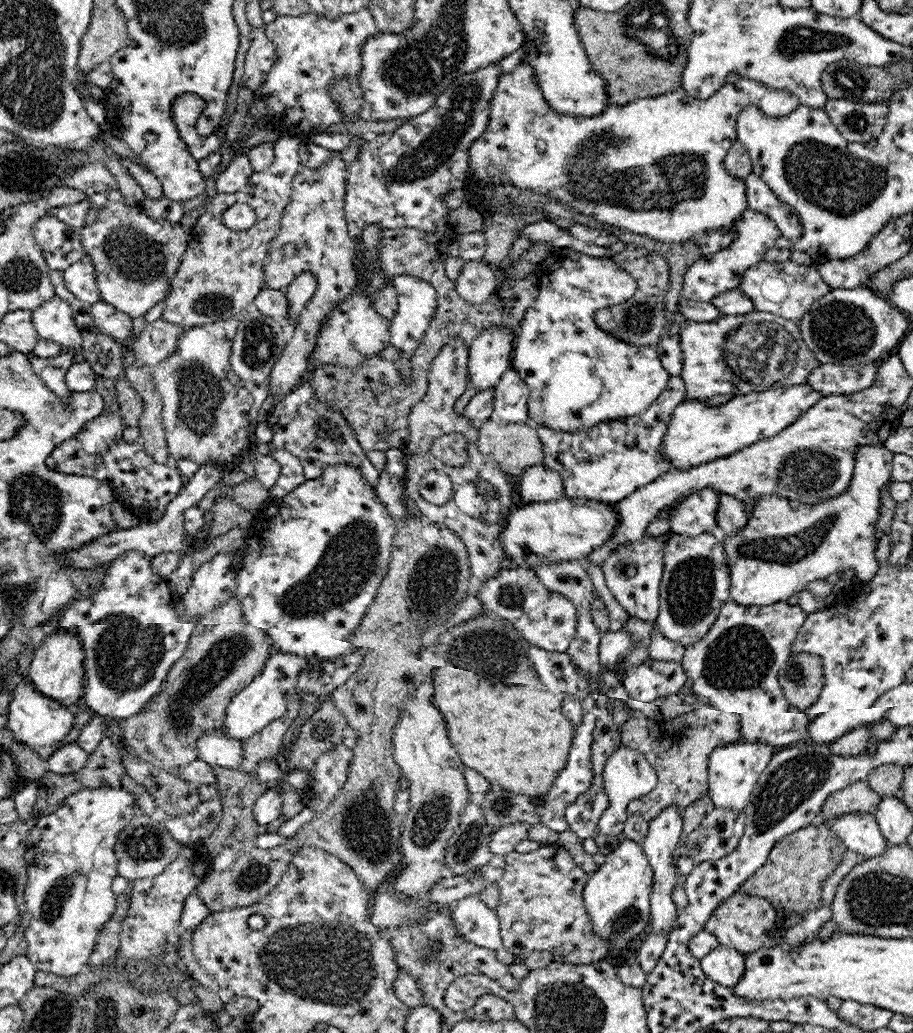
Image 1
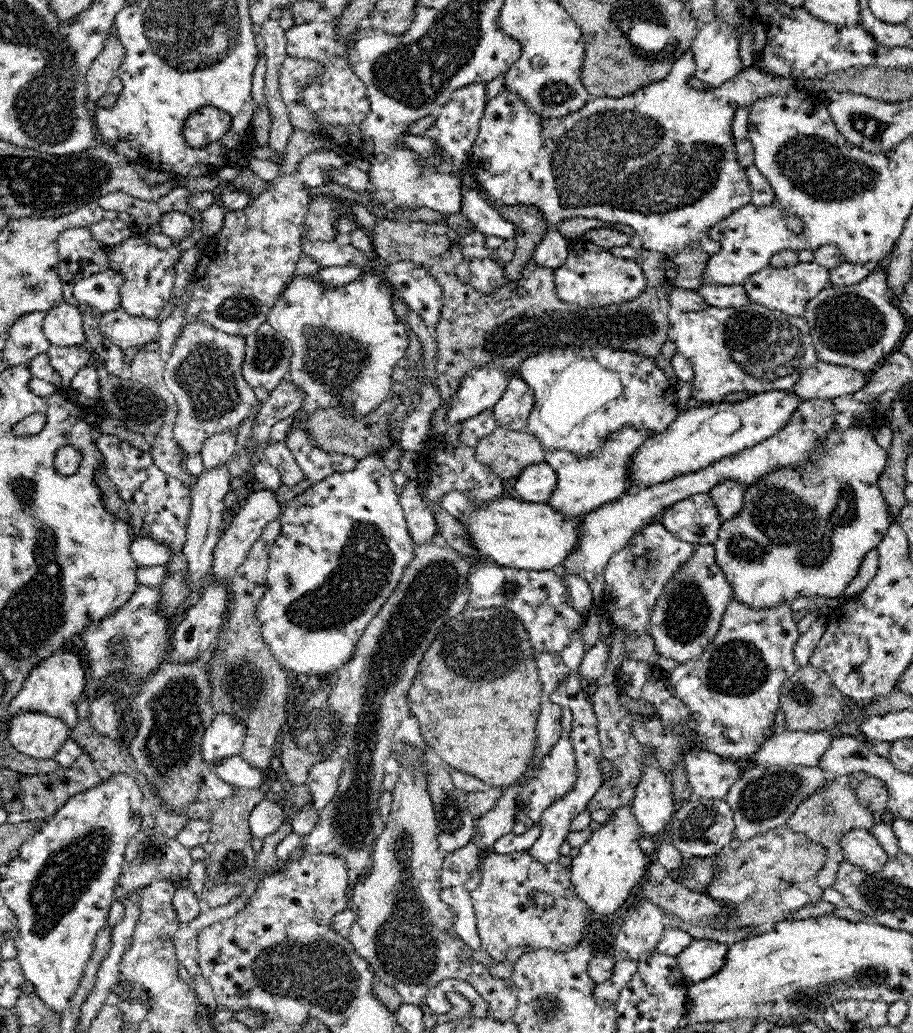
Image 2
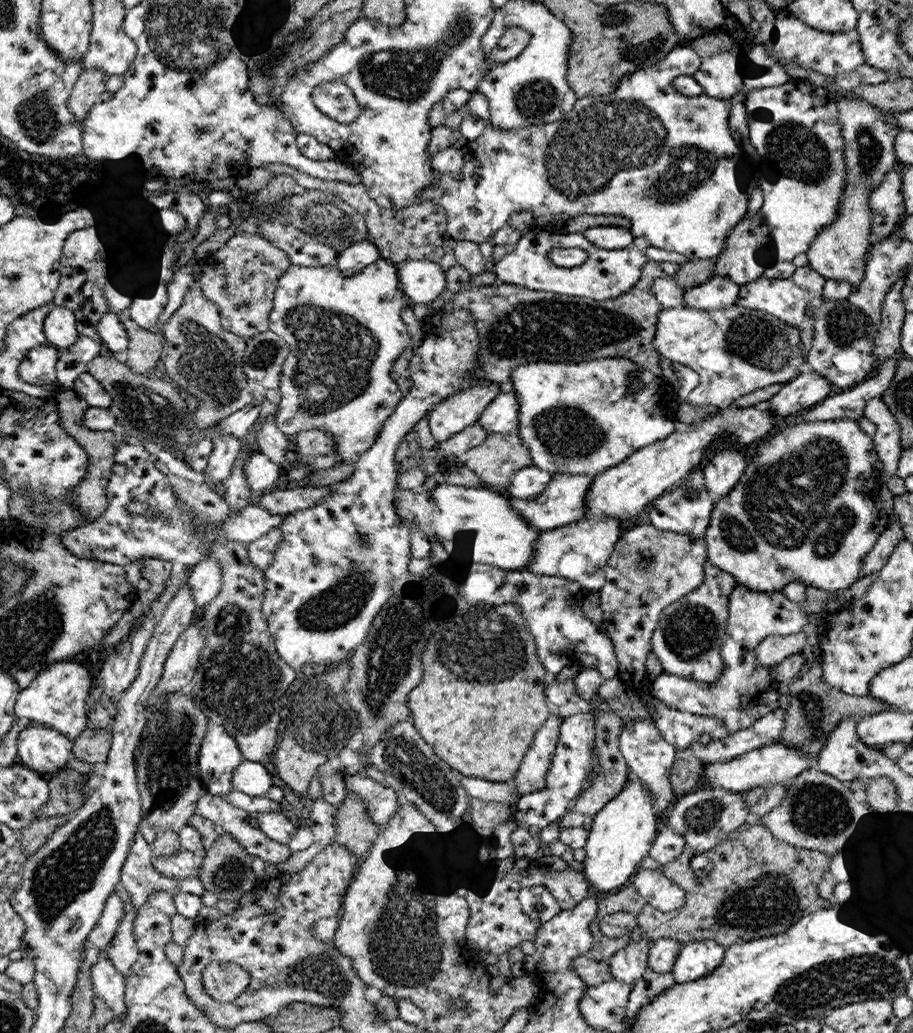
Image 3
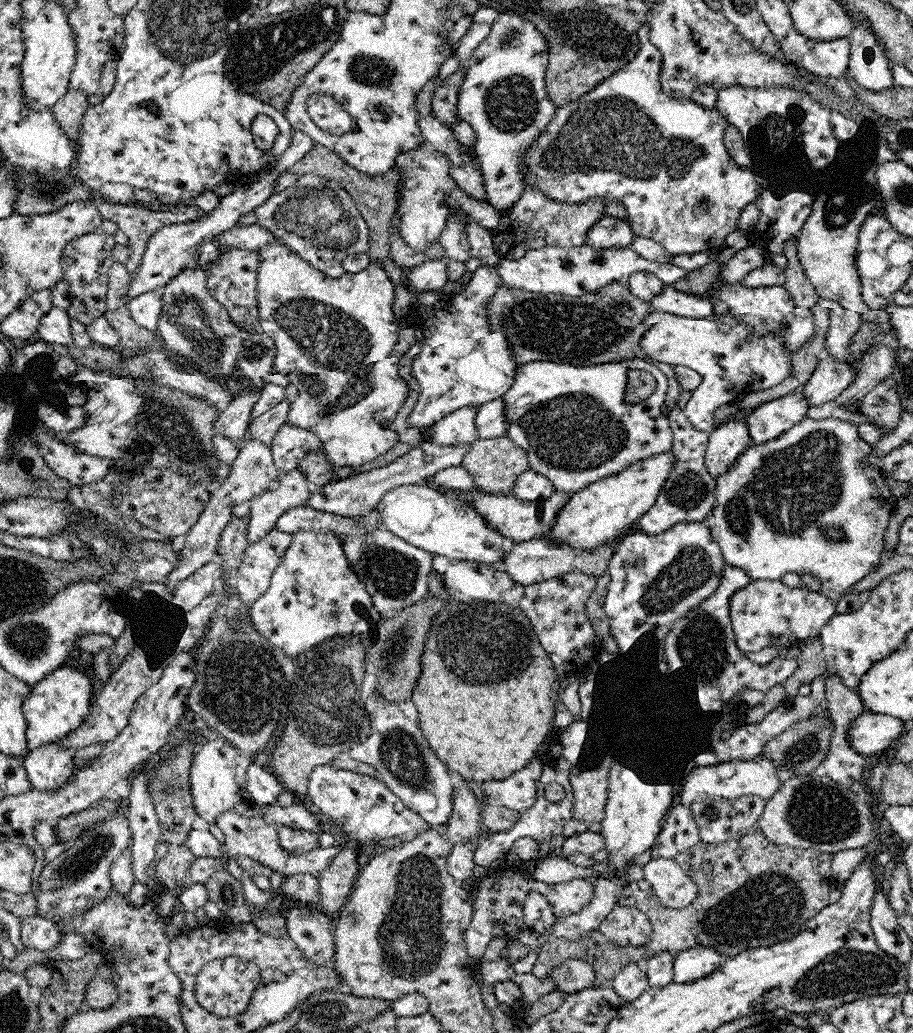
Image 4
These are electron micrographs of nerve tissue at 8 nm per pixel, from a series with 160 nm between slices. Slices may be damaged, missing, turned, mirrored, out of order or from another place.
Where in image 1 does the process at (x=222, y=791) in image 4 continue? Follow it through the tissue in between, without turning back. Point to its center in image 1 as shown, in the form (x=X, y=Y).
(x=265, y=700)

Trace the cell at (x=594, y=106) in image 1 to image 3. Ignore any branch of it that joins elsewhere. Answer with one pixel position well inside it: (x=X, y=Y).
(x=534, y=89)

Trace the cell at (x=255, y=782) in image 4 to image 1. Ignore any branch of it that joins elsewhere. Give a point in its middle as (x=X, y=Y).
(x=216, y=748)

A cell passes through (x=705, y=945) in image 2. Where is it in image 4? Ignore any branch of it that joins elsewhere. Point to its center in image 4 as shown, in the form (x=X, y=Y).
(x=699, y=963)

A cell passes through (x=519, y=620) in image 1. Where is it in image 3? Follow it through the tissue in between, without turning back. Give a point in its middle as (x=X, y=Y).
(x=553, y=607)

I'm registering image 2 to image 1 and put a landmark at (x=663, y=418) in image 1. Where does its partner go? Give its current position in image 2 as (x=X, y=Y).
(x=670, y=416)

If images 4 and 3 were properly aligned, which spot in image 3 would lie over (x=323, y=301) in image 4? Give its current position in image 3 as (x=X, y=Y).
(x=329, y=301)

